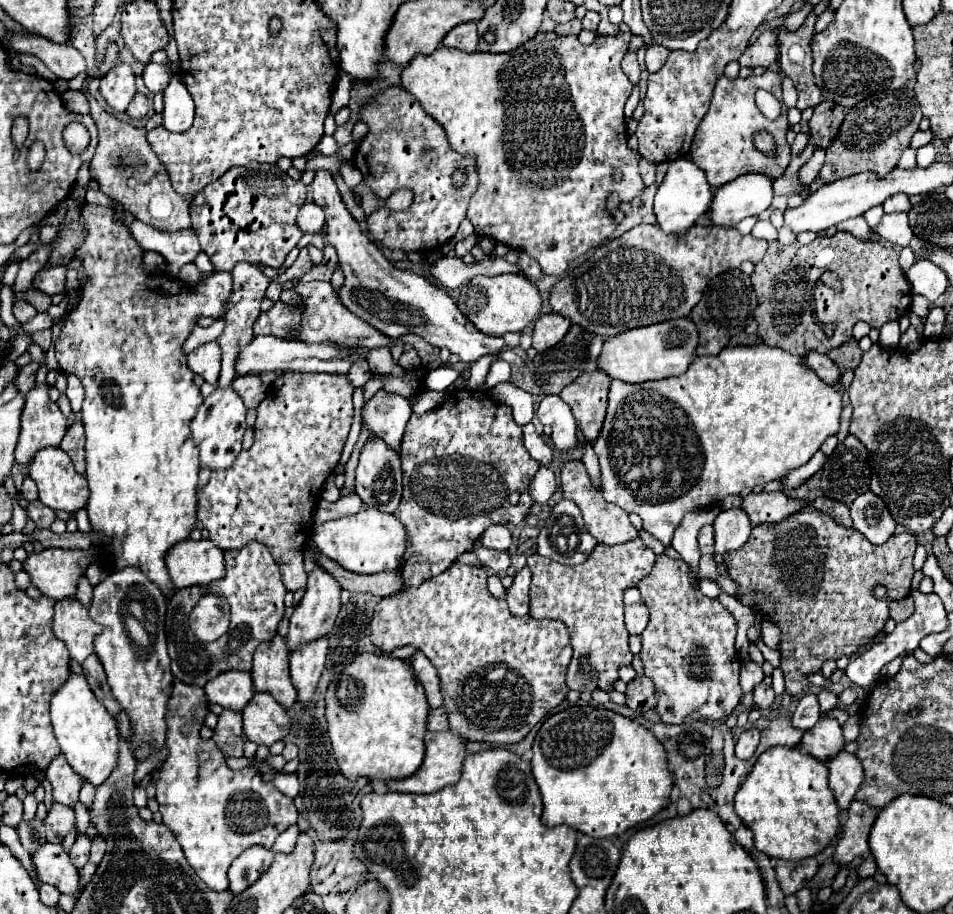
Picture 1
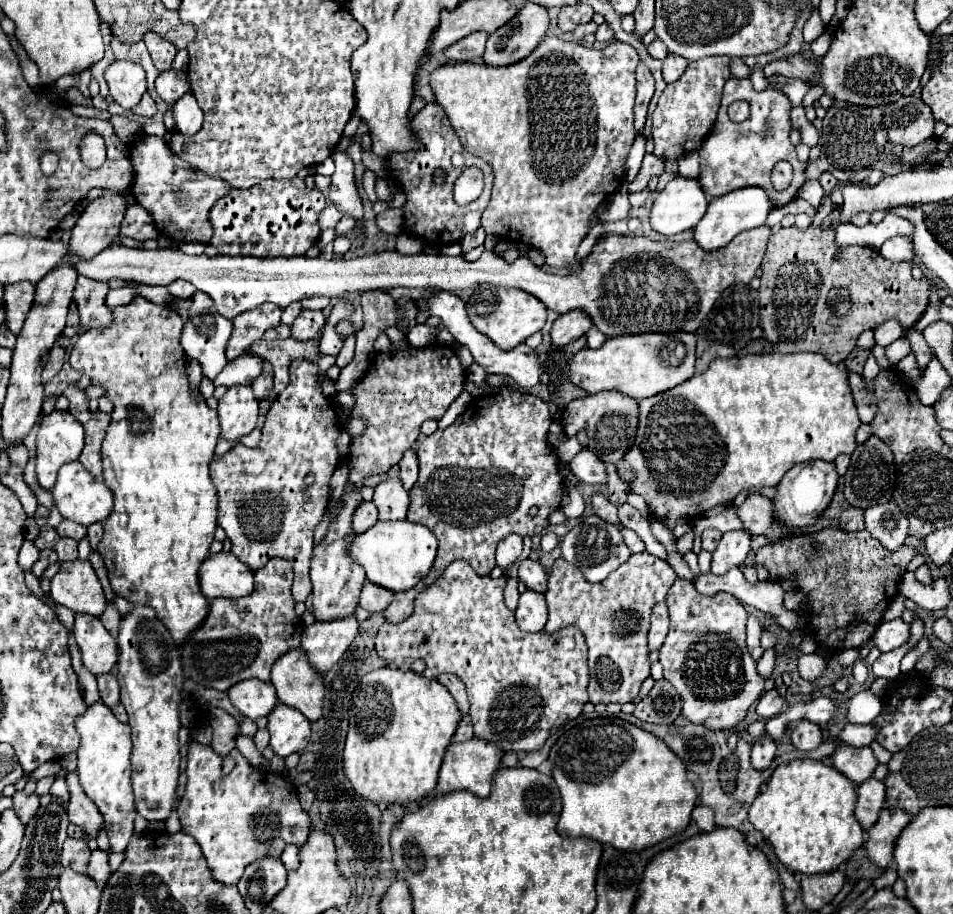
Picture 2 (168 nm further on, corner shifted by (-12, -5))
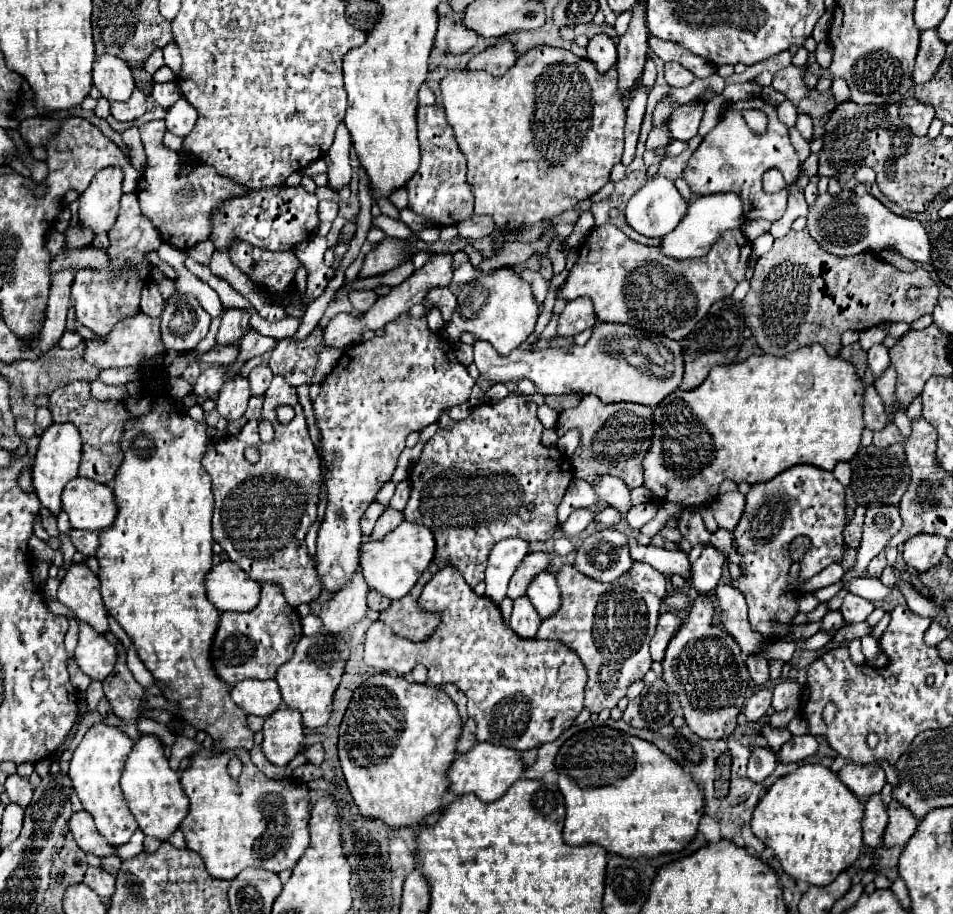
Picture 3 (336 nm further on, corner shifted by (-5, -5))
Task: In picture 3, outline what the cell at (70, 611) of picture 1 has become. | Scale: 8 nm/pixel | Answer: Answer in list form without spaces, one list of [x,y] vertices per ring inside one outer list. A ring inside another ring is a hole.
[[[80,624],[80,640],[74,658],[84,674],[102,682],[114,670],[116,648],[90,624]]]

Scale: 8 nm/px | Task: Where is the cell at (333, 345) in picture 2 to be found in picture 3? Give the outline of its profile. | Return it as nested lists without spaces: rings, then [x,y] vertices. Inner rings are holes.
[[[334,348],[322,350],[318,354],[318,366],[314,368],[314,376],[312,376],[312,380],[308,384],[320,384],[332,372],[332,368],[336,366],[336,362],[338,362],[340,356],[342,356],[342,352],[334,350]]]

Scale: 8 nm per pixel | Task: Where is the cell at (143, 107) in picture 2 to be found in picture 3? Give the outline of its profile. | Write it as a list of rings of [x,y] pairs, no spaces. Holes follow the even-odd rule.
[[[136,88],[126,102],[112,102],[110,112],[120,122],[132,122],[146,112],[146,96]]]

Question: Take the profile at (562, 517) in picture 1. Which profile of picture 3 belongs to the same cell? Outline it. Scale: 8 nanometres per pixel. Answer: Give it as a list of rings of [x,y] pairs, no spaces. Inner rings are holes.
[[[602,528],[588,536],[576,550],[574,568],[598,582],[614,582],[632,568],[626,534],[616,528]]]

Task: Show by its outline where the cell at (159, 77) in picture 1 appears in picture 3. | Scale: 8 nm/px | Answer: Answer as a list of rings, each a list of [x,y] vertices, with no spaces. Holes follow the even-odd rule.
[[[166,82],[166,84],[154,84],[152,88],[152,98],[162,106],[162,108],[170,108],[178,98],[178,84],[176,82]]]

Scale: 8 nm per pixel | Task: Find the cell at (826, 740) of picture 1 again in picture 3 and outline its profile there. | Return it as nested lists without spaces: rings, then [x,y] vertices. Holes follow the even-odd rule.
[[[848,762],[838,772],[838,776],[858,798],[870,798],[872,794],[880,794],[886,784],[886,774],[882,766],[858,766],[854,762]]]

